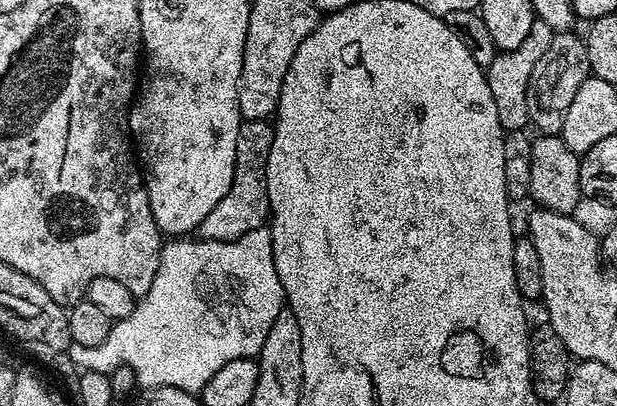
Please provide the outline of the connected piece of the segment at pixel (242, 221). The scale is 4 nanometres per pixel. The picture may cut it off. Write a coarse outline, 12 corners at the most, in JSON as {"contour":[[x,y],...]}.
{"contour":[[269,119],[243,120],[232,186],[196,230],[235,240],[270,215]]}

